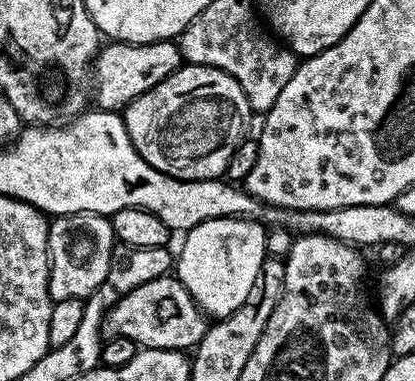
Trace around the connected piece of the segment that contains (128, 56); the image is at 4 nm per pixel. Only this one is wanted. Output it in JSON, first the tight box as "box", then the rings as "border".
{"box":[91,39,182,112],"border":[[[160,39],[157,43],[106,42],[98,50],[91,68],[96,106],[103,111],[120,112],[132,99],[147,93],[147,89],[155,89],[159,81],[171,77],[182,63],[180,46],[172,39]]]}

